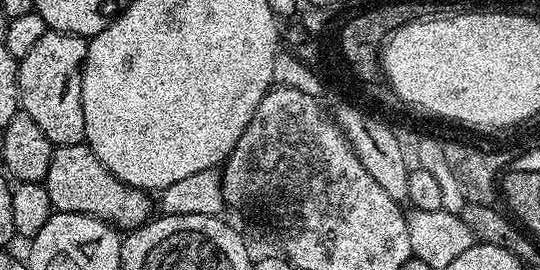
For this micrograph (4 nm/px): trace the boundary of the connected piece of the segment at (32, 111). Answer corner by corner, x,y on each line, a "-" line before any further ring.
45,30
30,53
19,60
16,69
22,110
56,147
84,143
86,121
82,113
82,77
87,52
85,36

